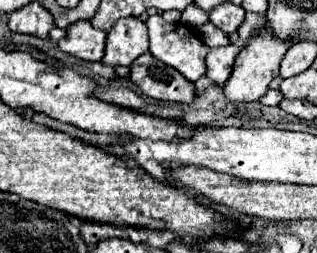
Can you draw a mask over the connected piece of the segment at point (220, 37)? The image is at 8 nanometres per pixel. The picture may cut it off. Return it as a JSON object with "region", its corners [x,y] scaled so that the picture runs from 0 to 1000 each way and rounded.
{"region":[[[650,87],[650,95],[637,95],[631,103],[631,119],[625,119],[625,134],[631,134],[631,150],[656,174],[656,182],[710,182],[726,170],[722,146],[707,126],[694,126],[694,119],[681,119],[662,87]]]}

